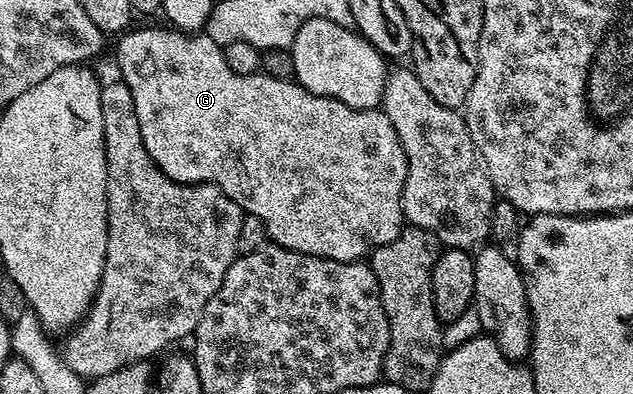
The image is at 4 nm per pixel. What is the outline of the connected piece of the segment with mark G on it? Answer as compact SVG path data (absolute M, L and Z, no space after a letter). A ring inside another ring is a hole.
M145 26L142 30L136 28L130 29L128 32L122 33L116 39L117 42L117 66L121 69L119 74L120 81L127 84L127 88L131 92L131 100L135 100L135 116L139 120L139 132L143 136L143 144L147 148L147 152L151 156L151 160L155 160L155 164L165 173L171 180L176 182L206 182L208 186L217 186L227 195L235 204L239 204L239 208L245 213L255 216L259 220L263 220L263 228L267 228L269 233L269 242L274 246L282 246L288 250L294 250L300 254L310 254L311 256L319 256L320 258L330 258L331 260L339 260L340 262L355 262L364 259L366 255L377 249L378 246L387 244L391 240L395 240L395 236L399 236L403 229L403 215L401 212L401 197L403 196L403 184L405 177L409 174L409 165L405 159L405 153L401 147L399 136L395 132L395 128L391 124L391 120L380 109L376 110L356 110L347 104L343 104L334 98L327 96L319 96L312 94L307 88L303 88L296 80L275 80L271 76L263 73L256 74L240 74L239 72L231 72L231 68L227 68L227 60L225 59L223 48L208 37L205 32L186 32L176 28L166 28L161 26Z

